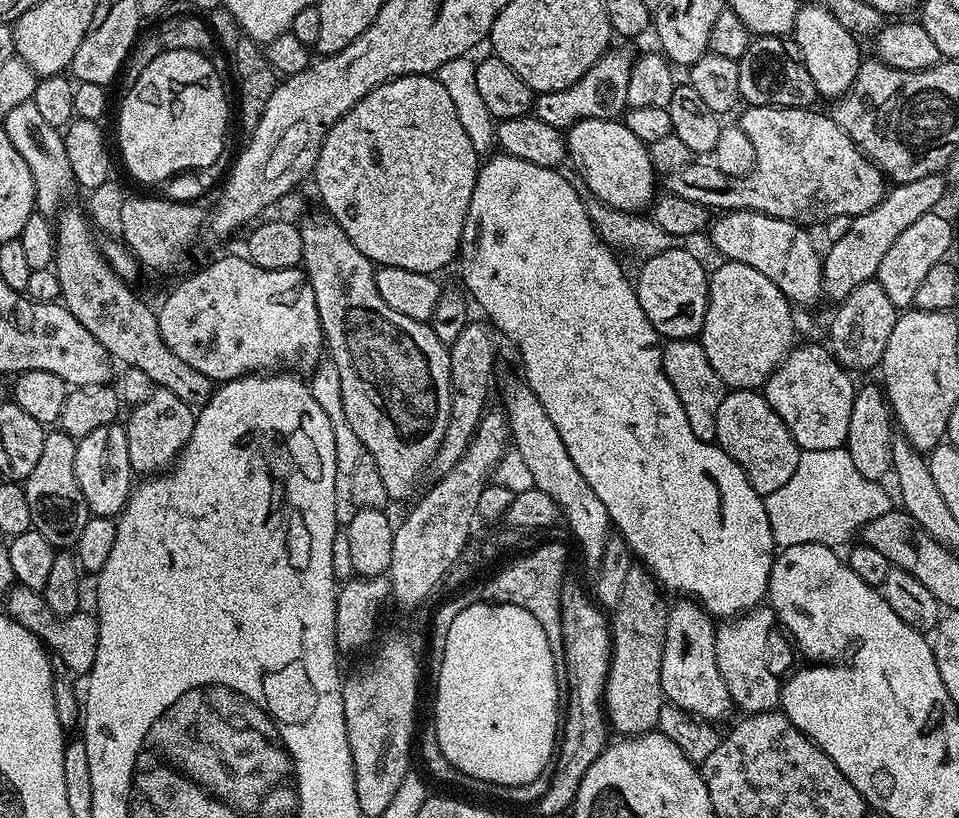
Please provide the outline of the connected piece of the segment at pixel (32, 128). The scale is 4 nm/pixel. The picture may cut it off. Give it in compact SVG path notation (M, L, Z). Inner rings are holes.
M30 99L22 102L22 106L14 106L10 114L2 121L2 131L10 142L14 142L18 154L30 166L30 174L34 177L34 198L36 199L36 212L45 218L52 218L61 211L64 199L74 189L70 158L66 158L66 146L61 129L49 126L35 108ZM61 203L61 204L60 204Z

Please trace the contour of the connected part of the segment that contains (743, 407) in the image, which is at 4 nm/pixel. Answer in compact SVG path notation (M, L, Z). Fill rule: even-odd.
M756 390L725 391L722 406L718 406L715 443L742 466L750 486L763 497L781 489L793 477L802 451L767 398Z

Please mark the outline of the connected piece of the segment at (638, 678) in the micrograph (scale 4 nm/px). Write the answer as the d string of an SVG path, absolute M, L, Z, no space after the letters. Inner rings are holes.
M633 566L626 574L626 582L622 585L622 598L618 602L616 608L610 612L610 631L612 634L612 658L608 661L608 677L604 683L604 710L606 719L613 733L619 734L621 737L641 736L643 732L653 731L660 723L660 711L666 706L664 699L664 691L662 690L662 646L666 646L666 618L668 617L669 605L664 604L665 593L662 591L656 579L652 577L652 573L643 566Z

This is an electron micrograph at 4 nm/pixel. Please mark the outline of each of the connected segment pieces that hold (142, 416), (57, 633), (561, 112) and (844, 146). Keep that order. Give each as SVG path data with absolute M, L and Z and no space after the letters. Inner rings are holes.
M153 387L146 402L135 405L126 419L126 442L130 450L130 466L133 473L148 478L163 473L176 463L181 450L194 434L196 412L182 398L170 394L170 390Z
M13 583L4 597L4 610L12 620L20 626L25 626L32 634L43 640L48 650L62 659L68 672L74 676L86 676L93 668L97 653L98 626L93 613L79 610L69 616L58 617L48 606L41 592L30 590L21 584Z
M609 47L598 62L566 90L539 93L533 99L533 115L561 130L567 130L574 122L586 118L617 119L627 109L626 91L630 82L634 52L628 48L616 47Z
M749 105L745 107L744 112L738 120L738 126L746 134L750 142L753 143L755 162L752 167L752 173L749 176L722 176L717 174L711 167L699 168L696 162L691 162L681 169L676 169L673 172L667 173L662 180L662 188L669 196L677 196L678 198L687 198L689 202L698 202L704 208L709 210L719 210L721 213L736 212L741 208L742 210L750 210L751 212L761 212L767 216L774 218L782 218L783 220L794 220L801 226L813 226L812 224L823 225L825 221L834 218L835 215L850 215L853 218L861 216L863 212L869 212L874 206L878 206L878 202L882 202L886 195L886 177L863 152L860 151L859 146L850 139L846 134L846 130L842 130L842 126L838 126L832 121L831 115L824 116L817 110L812 108L775 108L774 106L754 107Z

